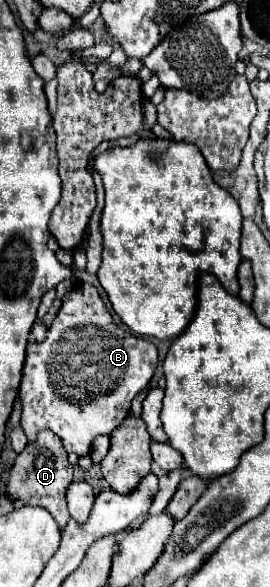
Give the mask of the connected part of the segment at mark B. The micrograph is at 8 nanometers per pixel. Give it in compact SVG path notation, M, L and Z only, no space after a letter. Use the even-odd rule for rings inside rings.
M82 282L80 286L74 286L70 292L64 294L62 306L52 326L48 328L48 338L40 344L28 344L26 350L26 362L20 382L20 402L22 428L28 440L34 440L40 430L48 428L62 438L66 452L86 456L96 436L110 434L130 414L130 402L148 386L156 366L158 350L150 340L136 338L134 334L122 330L106 310L106 304L92 284Z

